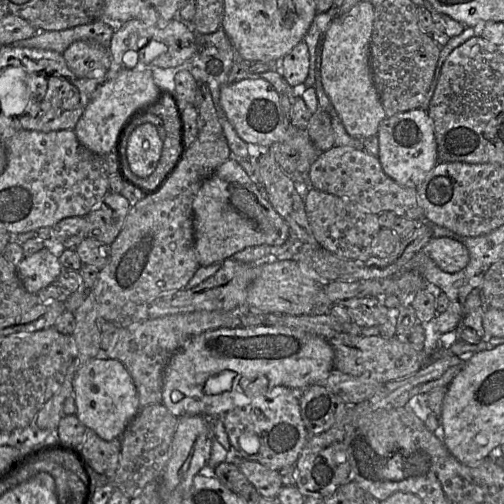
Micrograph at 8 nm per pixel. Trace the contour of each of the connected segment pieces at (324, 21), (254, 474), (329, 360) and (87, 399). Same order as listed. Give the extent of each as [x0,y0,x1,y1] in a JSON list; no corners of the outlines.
[[304,7,339,88],[234,459,283,498],[162,325,334,418],[73,357,141,441]]

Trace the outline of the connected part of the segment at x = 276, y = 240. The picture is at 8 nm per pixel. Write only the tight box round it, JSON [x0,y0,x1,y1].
[193,157,291,266]

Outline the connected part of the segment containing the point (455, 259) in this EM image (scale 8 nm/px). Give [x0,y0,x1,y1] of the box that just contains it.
[423,238,469,273]

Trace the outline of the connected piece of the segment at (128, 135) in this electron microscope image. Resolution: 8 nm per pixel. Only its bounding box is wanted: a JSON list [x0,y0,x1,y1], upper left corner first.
[117,123,162,178]

